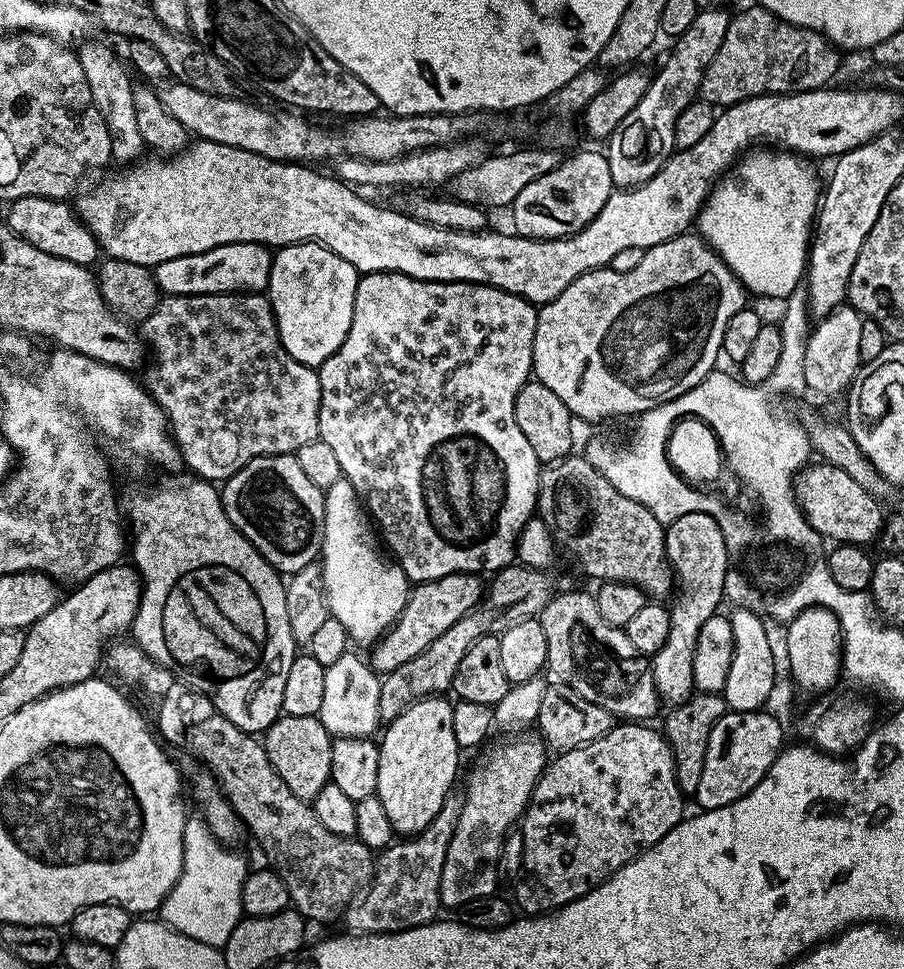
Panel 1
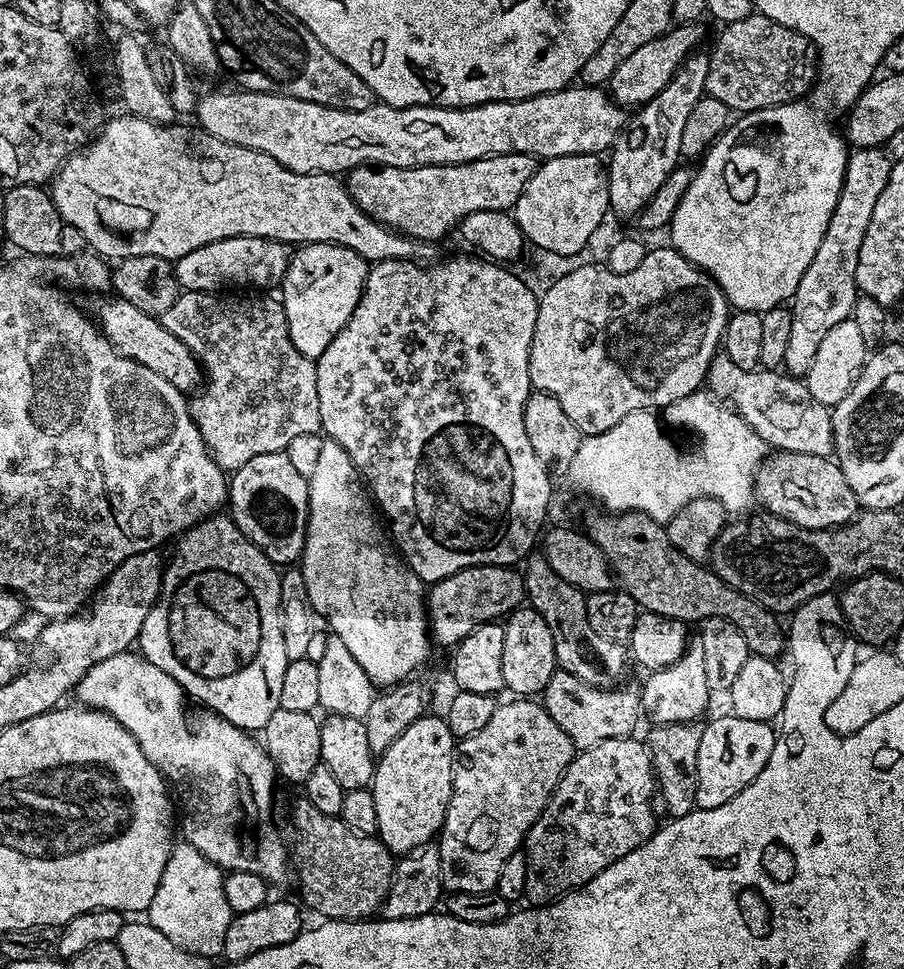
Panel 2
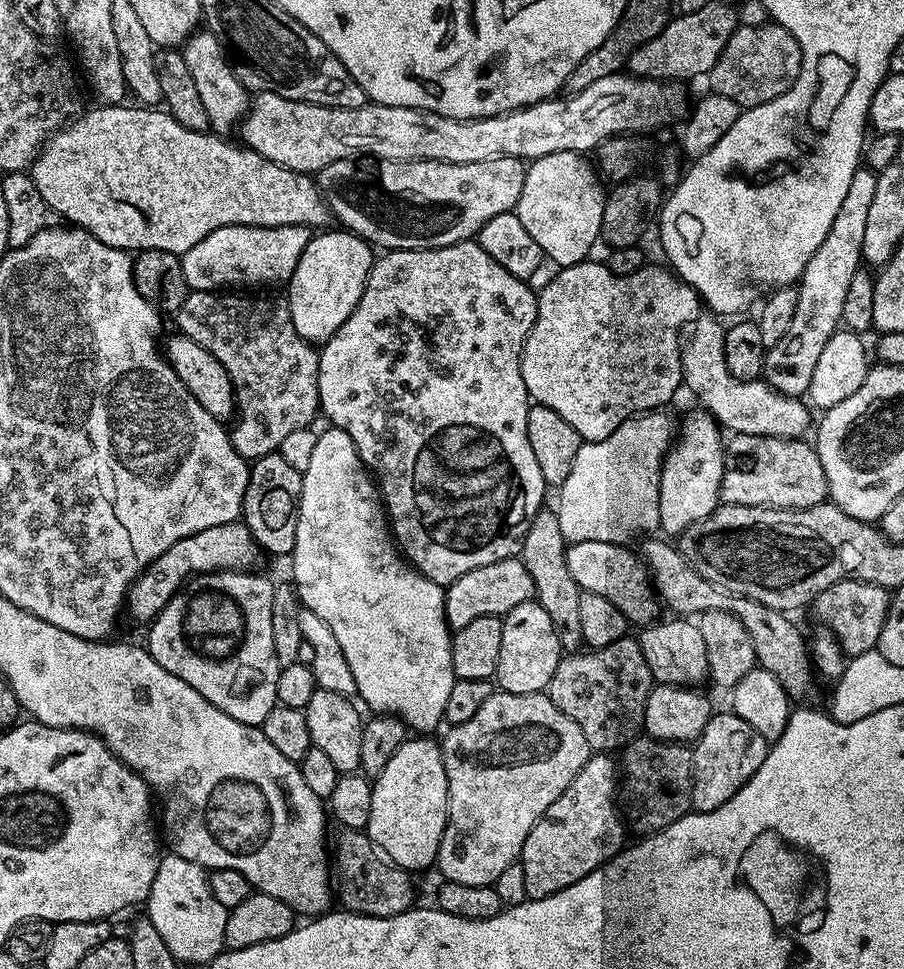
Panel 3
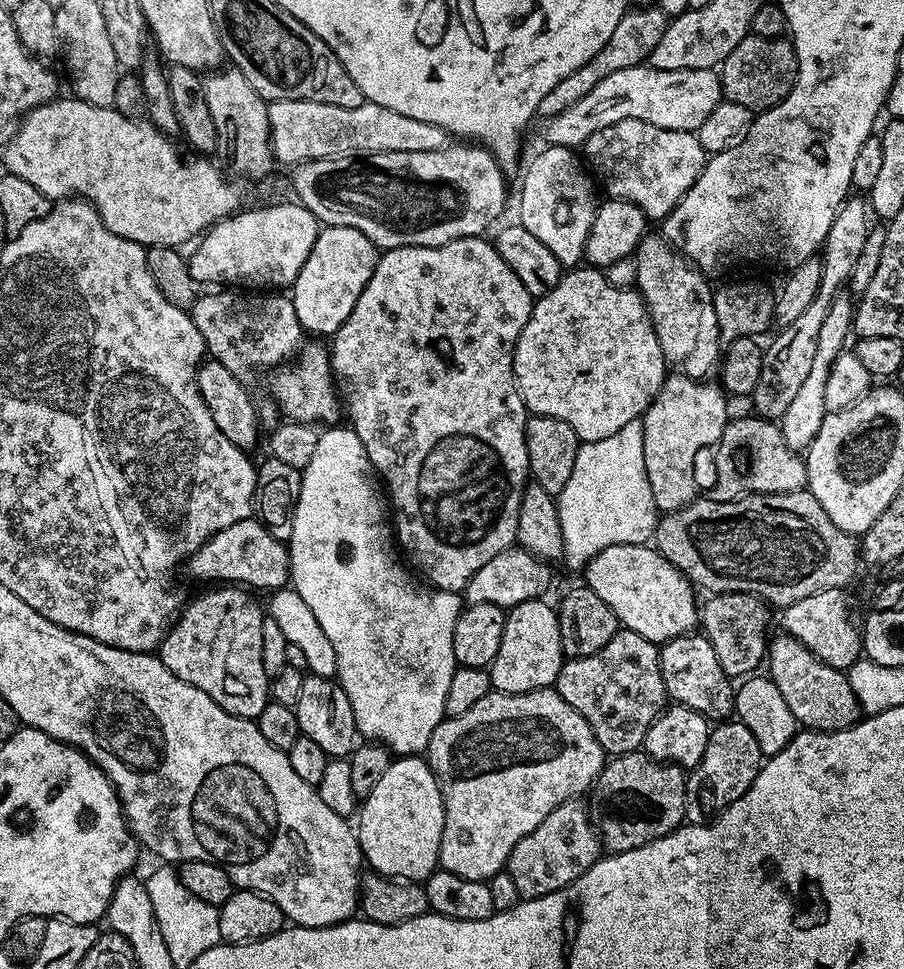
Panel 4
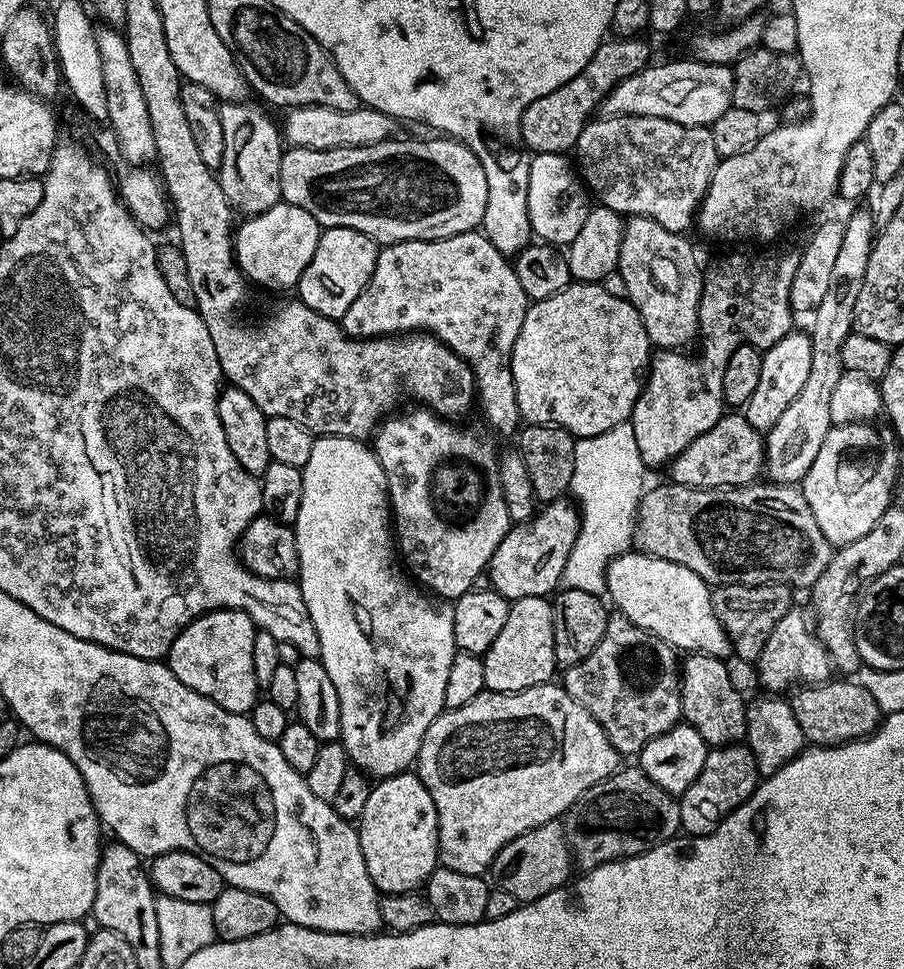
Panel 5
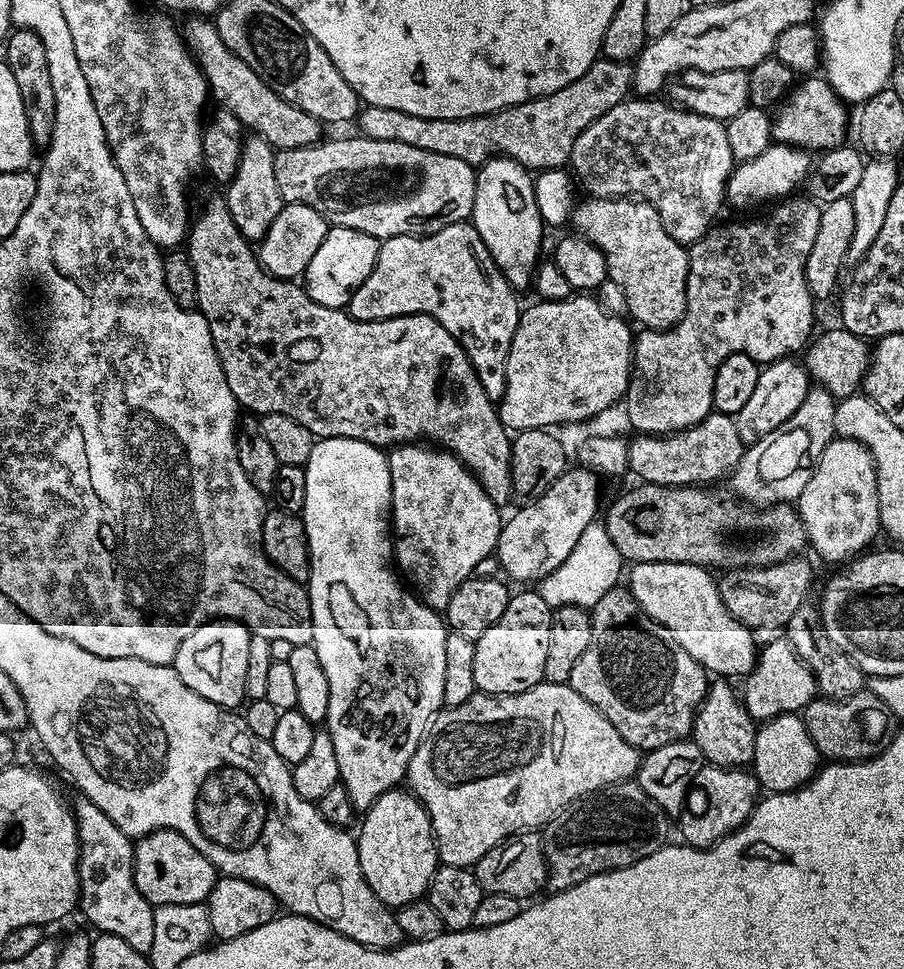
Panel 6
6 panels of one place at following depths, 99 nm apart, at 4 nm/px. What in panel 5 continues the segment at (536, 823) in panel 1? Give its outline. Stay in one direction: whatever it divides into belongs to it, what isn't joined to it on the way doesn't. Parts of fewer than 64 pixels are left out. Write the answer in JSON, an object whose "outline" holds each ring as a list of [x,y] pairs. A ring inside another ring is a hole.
{"outline":[[[551,820],[542,826],[534,826],[534,830],[526,830],[526,834],[502,846],[494,858],[490,876],[495,887],[506,890],[506,894],[514,894],[516,901],[534,902],[565,887],[573,875],[571,872],[574,872],[574,861],[572,851],[568,849],[563,823]]]}

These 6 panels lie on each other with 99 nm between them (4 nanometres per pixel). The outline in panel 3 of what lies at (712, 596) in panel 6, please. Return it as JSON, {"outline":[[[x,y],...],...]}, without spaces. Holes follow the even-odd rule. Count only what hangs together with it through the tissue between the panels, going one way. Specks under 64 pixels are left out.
{"outline":[[[578,542],[577,544],[568,544],[568,553],[566,554],[566,566],[570,566],[570,575],[574,582],[578,582],[580,589],[594,594],[602,594],[609,602],[614,602],[618,610],[622,610],[624,617],[636,626],[647,626],[657,619],[656,604],[658,608],[658,597],[652,587],[651,579],[648,575],[648,569],[644,566],[644,561],[635,551],[627,552],[627,547],[610,542]]]}

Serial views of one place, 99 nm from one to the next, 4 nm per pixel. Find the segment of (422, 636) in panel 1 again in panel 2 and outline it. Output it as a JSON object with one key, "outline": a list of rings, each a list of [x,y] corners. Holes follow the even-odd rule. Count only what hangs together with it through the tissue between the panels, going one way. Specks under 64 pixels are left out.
{"outline":[[[483,564],[466,570],[458,570],[458,574],[450,574],[450,578],[442,578],[436,584],[431,585],[426,592],[426,611],[428,614],[428,626],[430,636],[437,645],[445,650],[456,647],[470,630],[474,630],[479,624],[499,621],[507,617],[509,612],[515,612],[525,603],[524,577],[515,567],[502,564]]]}

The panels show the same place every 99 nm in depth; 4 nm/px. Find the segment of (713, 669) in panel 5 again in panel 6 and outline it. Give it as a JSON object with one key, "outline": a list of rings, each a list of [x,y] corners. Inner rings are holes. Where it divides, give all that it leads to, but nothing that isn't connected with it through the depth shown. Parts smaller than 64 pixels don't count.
{"outline":[[[716,678],[708,685],[708,693],[696,711],[691,740],[702,750],[705,761],[719,768],[744,768],[754,758],[754,738],[757,721],[746,710],[741,693],[731,688],[729,681]]]}

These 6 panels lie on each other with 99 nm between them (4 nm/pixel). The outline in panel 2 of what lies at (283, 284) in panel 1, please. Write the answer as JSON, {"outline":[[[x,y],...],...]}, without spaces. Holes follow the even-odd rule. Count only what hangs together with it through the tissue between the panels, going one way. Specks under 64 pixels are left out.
{"outline":[[[305,244],[291,253],[282,281],[282,303],[290,342],[306,358],[316,361],[326,346],[334,342],[338,330],[346,326],[360,301],[369,267],[369,261],[341,244]]]}

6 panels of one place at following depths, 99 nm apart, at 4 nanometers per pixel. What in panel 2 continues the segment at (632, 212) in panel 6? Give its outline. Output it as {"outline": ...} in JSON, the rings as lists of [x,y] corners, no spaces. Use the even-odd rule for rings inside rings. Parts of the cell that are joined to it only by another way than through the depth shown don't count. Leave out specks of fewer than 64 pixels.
{"outline":[[[720,350],[708,364],[706,388],[715,399],[738,413],[769,449],[827,457],[833,455],[829,405],[818,402],[803,379],[780,370],[742,370],[742,366],[734,366],[734,362],[730,362],[730,358]]]}

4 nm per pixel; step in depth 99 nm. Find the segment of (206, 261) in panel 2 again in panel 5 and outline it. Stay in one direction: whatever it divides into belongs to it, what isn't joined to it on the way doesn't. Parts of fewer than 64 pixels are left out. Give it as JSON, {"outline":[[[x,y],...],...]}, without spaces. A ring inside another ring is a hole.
{"outline":[[[281,202],[262,214],[247,217],[243,222],[241,228],[239,225],[235,229],[234,243],[236,265],[244,273],[245,281],[269,288],[272,292],[295,289],[306,266],[310,266],[310,258],[314,258],[314,250],[318,250],[322,226],[314,214],[306,214],[302,206]]]}

